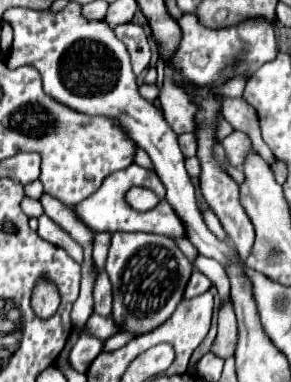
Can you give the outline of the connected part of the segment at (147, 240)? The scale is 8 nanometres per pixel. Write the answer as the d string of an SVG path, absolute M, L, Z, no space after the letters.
M112 233L106 273L114 293L112 317L120 321L122 329L142 335L162 325L174 313L192 273L192 265L170 237L152 233Z

